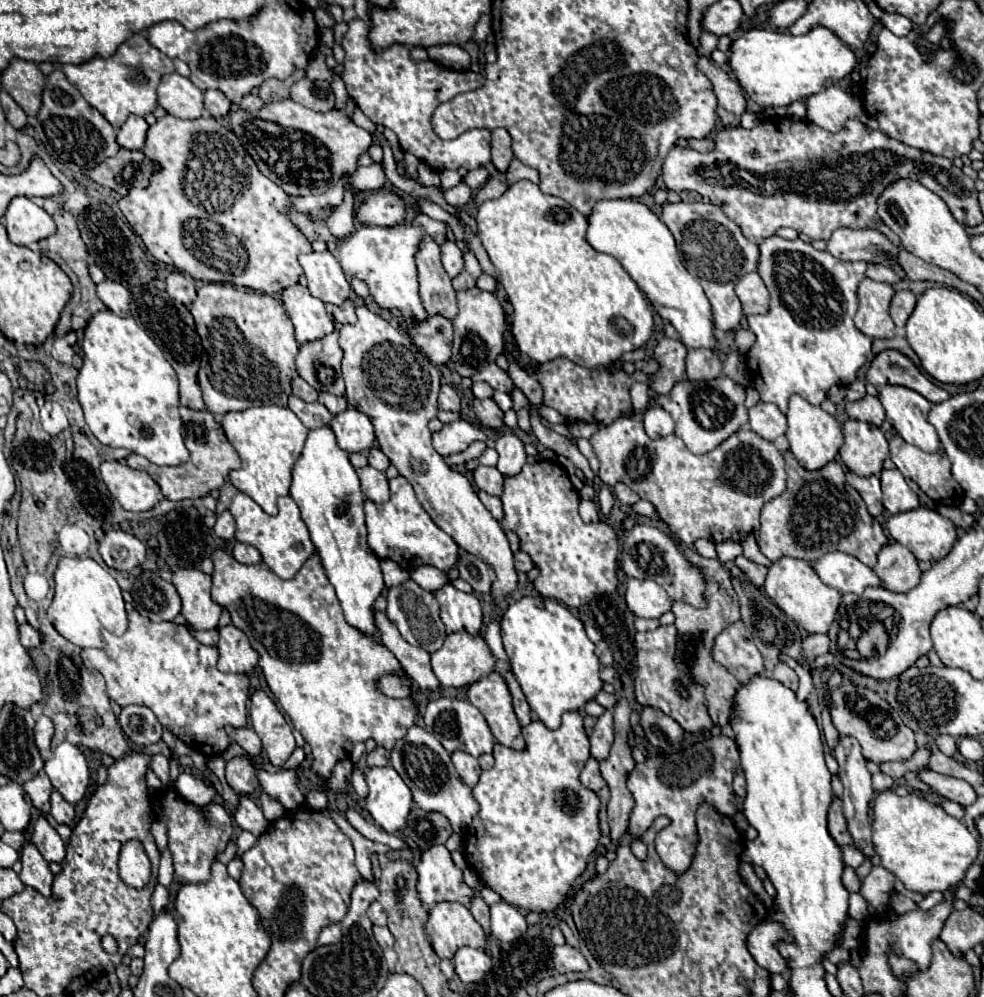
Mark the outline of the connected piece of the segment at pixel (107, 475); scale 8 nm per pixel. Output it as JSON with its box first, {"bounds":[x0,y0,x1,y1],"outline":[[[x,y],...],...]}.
{"bounds":[100,462,162,512],"outline":[[[102,462],[100,472],[110,494],[128,512],[150,510],[162,500],[158,484],[142,470],[134,470],[124,462]]]}

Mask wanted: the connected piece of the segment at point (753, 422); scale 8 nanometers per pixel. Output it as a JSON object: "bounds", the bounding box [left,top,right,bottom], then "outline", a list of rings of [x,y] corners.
{"bounds":[748,402,788,442],"outline":[[[758,402],[754,408],[748,410],[748,416],[750,416],[750,420],[748,420],[750,430],[770,442],[774,442],[778,436],[782,436],[788,428],[786,416],[778,410],[778,406],[772,406],[772,404]]]}

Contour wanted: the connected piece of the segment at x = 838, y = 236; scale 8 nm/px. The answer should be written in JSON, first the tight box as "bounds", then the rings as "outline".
{"bounds":[828,228,902,264],"outline":[[[840,228],[834,230],[834,234],[828,240],[828,252],[842,260],[842,262],[856,262],[868,260],[868,262],[876,262],[876,264],[890,264],[896,262],[896,254],[902,248],[894,246],[880,230],[848,230],[848,228]]]}

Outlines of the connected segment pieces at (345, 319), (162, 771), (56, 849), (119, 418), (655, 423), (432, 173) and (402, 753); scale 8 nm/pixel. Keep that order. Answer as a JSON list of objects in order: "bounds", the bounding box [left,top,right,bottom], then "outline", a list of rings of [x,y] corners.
[{"bounds":[326,300,356,324],"outline":[[[346,300],[342,306],[334,306],[334,304],[326,304],[326,310],[336,318],[336,322],[340,324],[354,324],[356,322],[356,314],[354,314],[354,304],[350,300]]]},{"bounds":[150,754,170,784],"outline":[[[154,754],[154,756],[152,756],[150,766],[152,766],[152,770],[158,774],[158,778],[160,778],[164,784],[168,784],[168,782],[170,782],[170,776],[168,776],[170,760],[168,760],[166,756],[162,756],[162,754]]]},{"bounds":[32,816,66,862],"outline":[[[44,816],[38,818],[38,822],[32,828],[32,842],[36,842],[40,854],[48,862],[62,862],[66,856],[66,844],[60,838],[60,834],[48,824]]]},{"bounds":[76,310,188,466],"outline":[[[110,310],[98,312],[88,320],[84,328],[84,364],[78,370],[76,388],[78,400],[84,410],[84,418],[92,434],[106,446],[126,448],[134,454],[148,458],[156,466],[178,466],[188,460],[188,450],[182,442],[182,422],[178,414],[178,378],[172,366],[166,362],[162,350],[152,338],[134,322],[132,316],[116,316]]]},{"bounds":[644,406,674,440],"outline":[[[652,406],[644,412],[644,428],[646,428],[646,434],[652,440],[656,440],[674,432],[674,420],[664,408]]]},{"bounds":[414,162,444,192],"outline":[[[420,162],[420,166],[418,166],[418,176],[414,178],[420,186],[436,186],[440,192],[444,192],[444,188],[442,188],[442,184],[440,184],[440,178],[438,178],[438,172],[436,170],[432,170],[428,164],[424,164],[424,162]]]},{"bounds":[390,724,478,832],"outline":[[[414,724],[408,734],[390,750],[390,764],[406,782],[414,802],[424,812],[444,814],[452,822],[454,832],[462,832],[466,826],[470,826],[474,814],[478,812],[478,802],[472,798],[472,790],[460,782],[446,748],[430,732]]]}]

